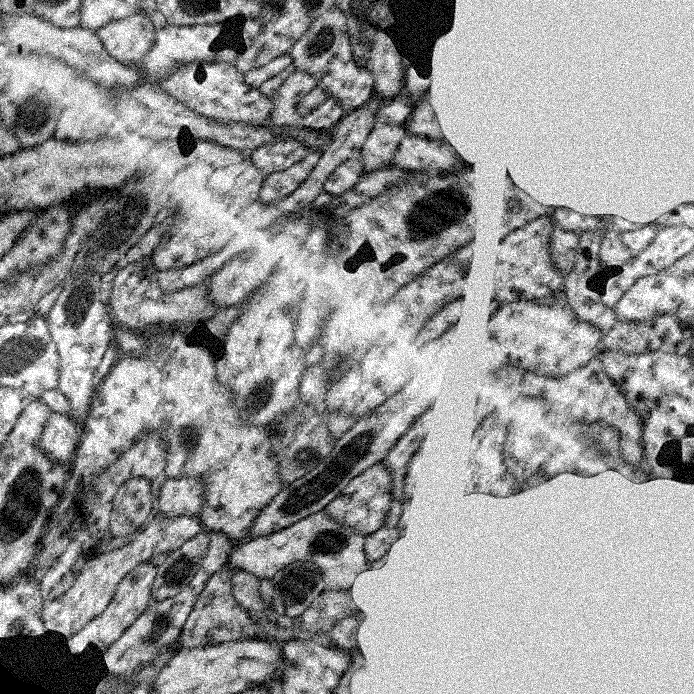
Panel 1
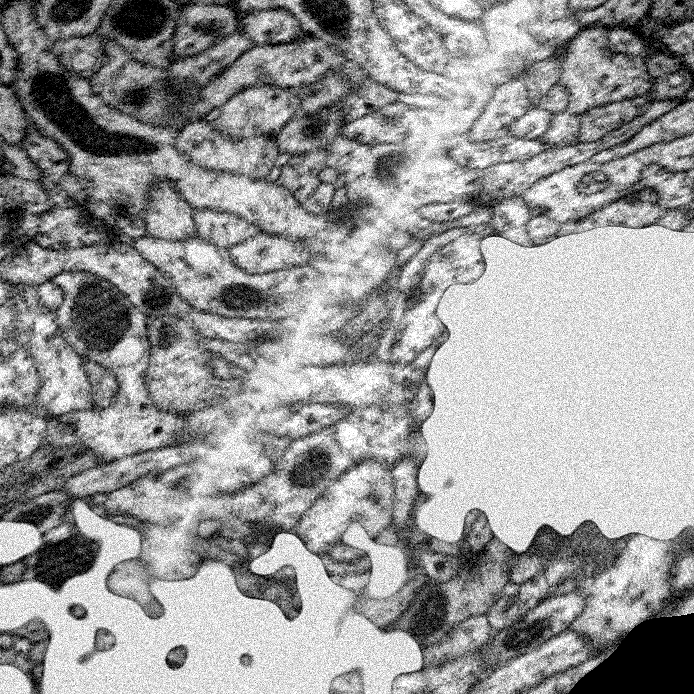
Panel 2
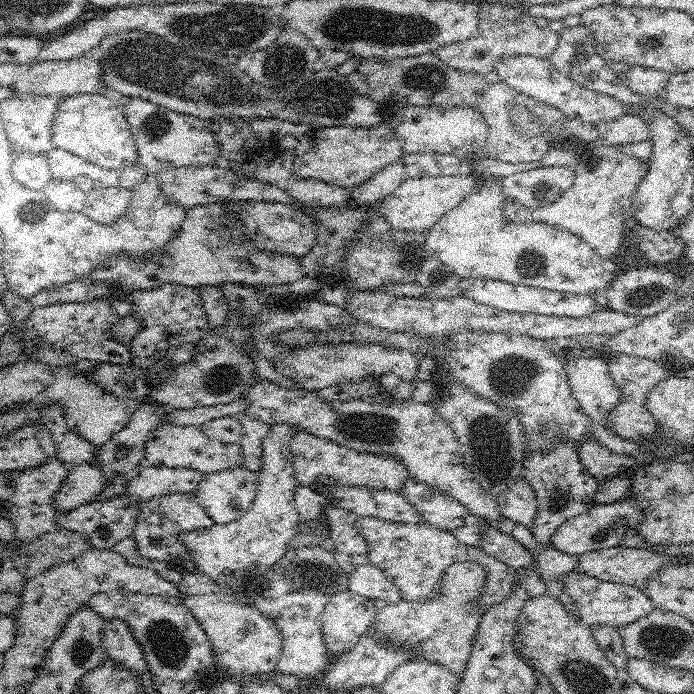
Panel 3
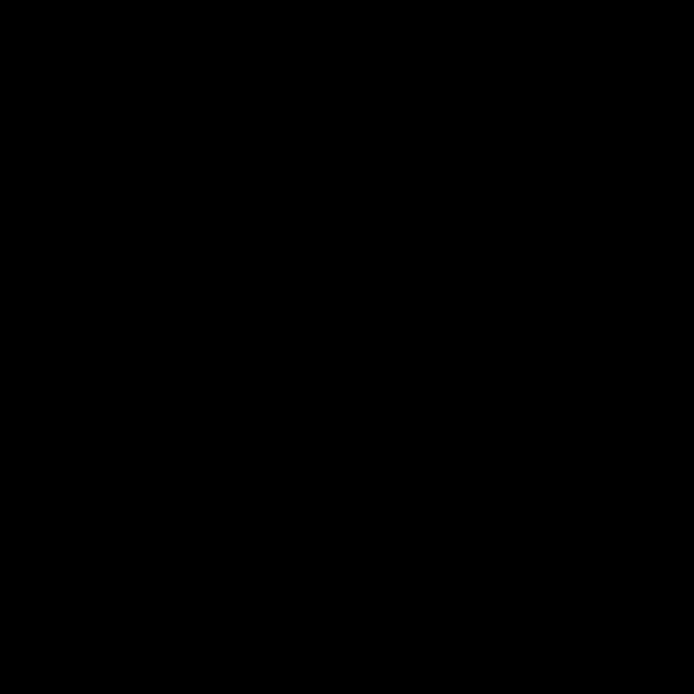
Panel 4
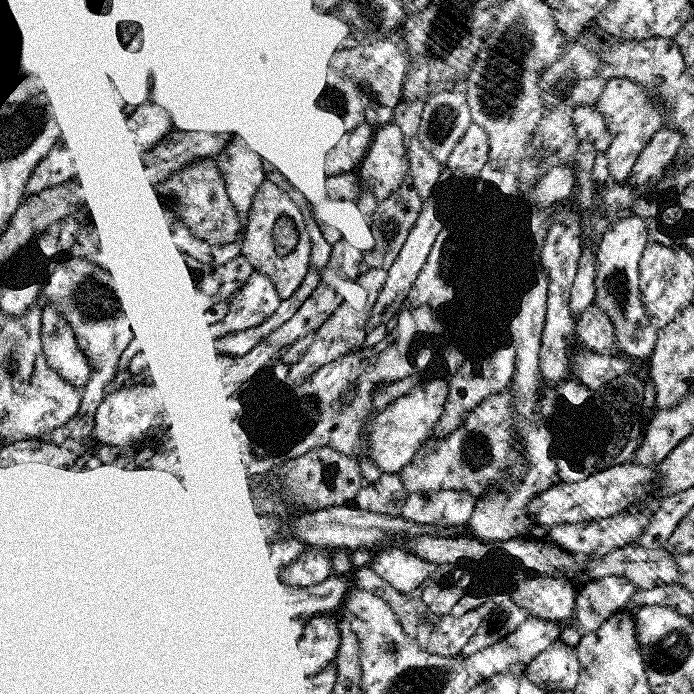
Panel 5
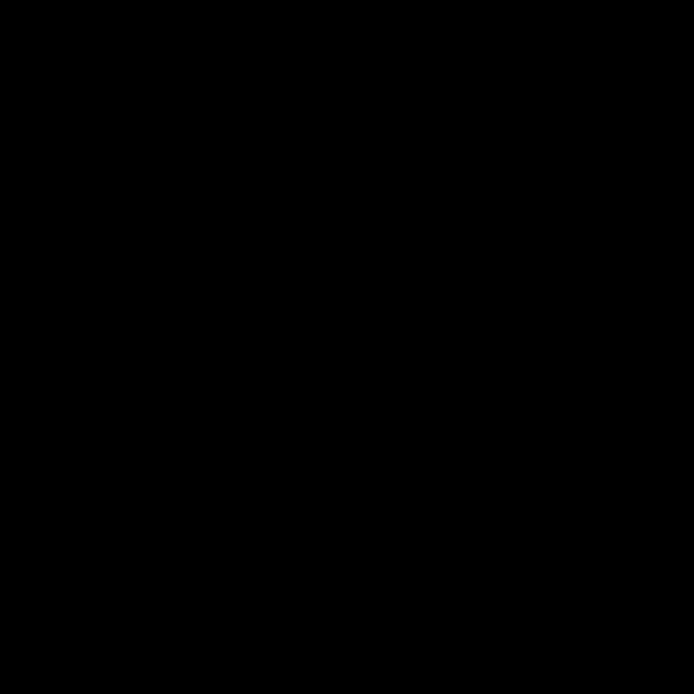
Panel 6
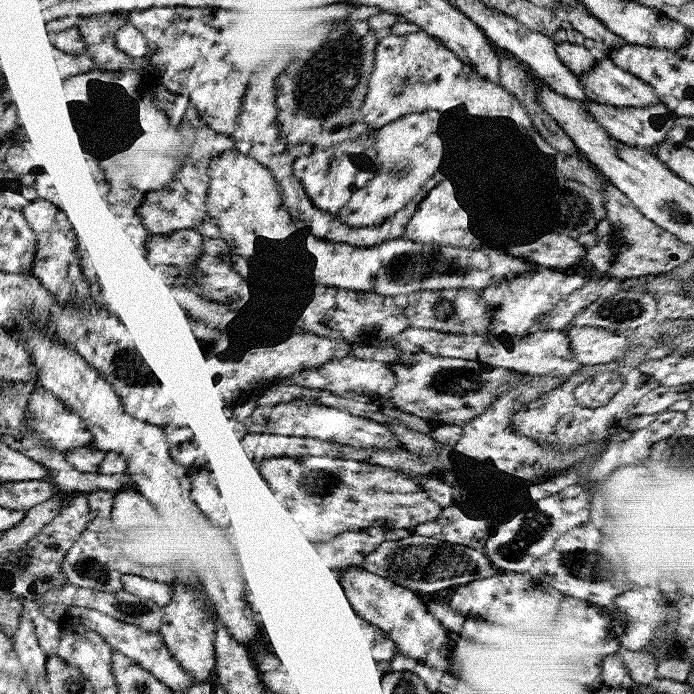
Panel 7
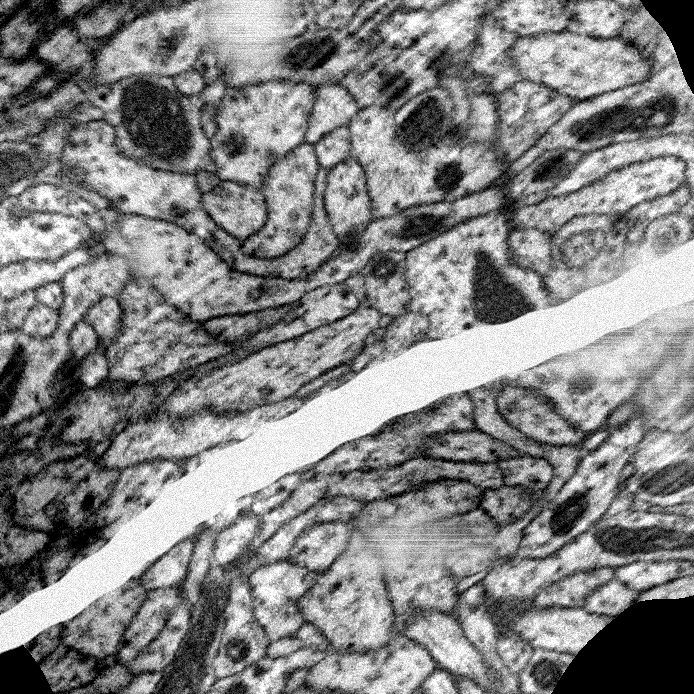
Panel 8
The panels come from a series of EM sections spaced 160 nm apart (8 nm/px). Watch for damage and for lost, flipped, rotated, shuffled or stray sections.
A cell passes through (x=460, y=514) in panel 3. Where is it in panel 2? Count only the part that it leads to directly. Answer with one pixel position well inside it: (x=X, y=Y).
(x=168, y=213)

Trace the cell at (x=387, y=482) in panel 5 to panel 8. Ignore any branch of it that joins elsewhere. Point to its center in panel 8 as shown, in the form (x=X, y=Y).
(x=271, y=496)

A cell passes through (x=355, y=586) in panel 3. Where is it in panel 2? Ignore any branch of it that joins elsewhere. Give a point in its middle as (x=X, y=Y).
(x=199, y=143)

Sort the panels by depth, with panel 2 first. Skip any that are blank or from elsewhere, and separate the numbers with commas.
2, 3, 8, 1, 7, 5

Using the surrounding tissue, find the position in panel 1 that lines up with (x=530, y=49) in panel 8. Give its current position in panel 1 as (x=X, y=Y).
(x=232, y=676)

